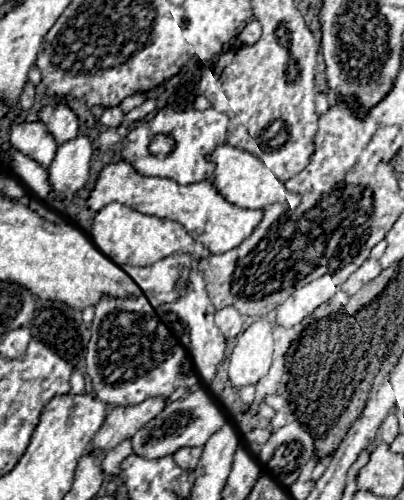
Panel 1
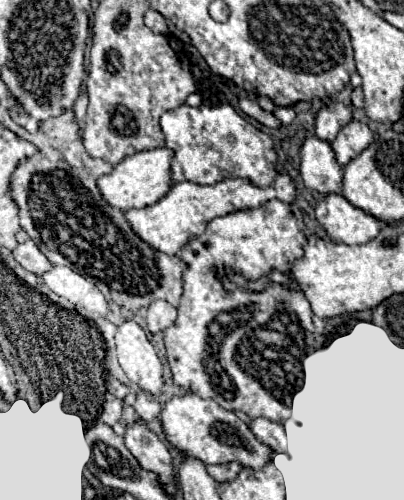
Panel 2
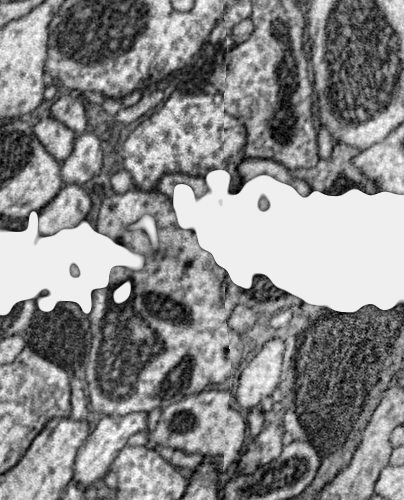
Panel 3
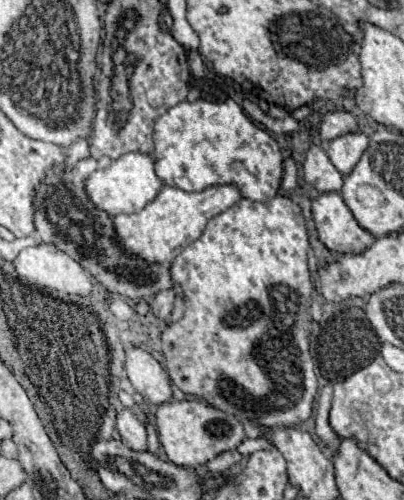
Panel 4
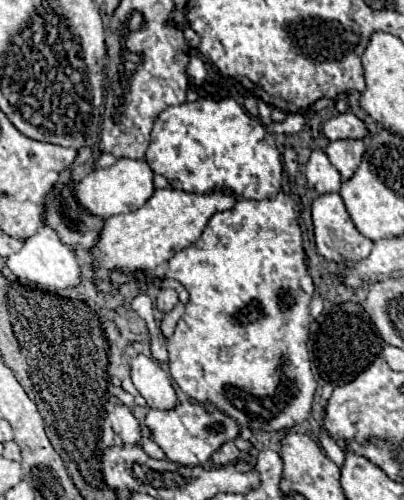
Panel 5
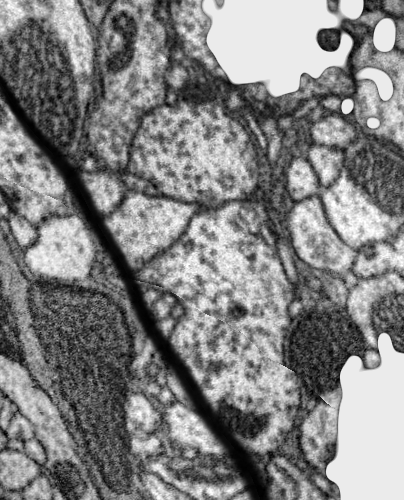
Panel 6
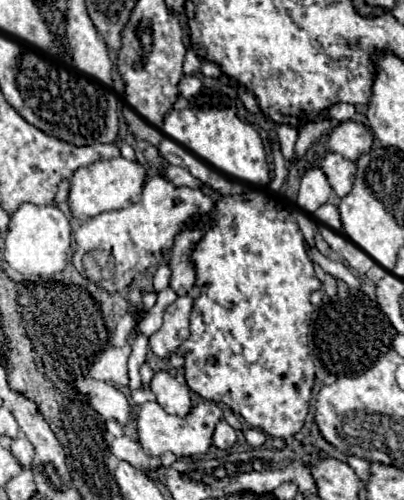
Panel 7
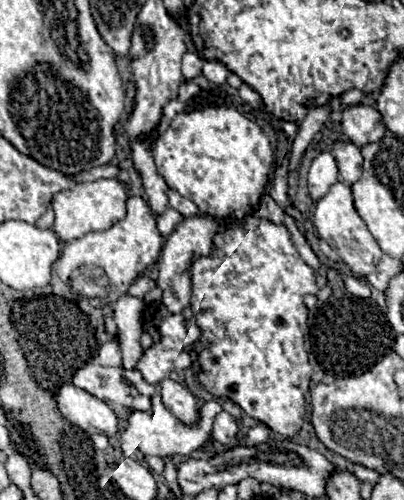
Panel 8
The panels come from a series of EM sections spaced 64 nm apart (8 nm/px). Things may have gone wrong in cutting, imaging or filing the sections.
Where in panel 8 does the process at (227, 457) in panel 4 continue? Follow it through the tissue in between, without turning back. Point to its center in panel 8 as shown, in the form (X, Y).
(225, 429)

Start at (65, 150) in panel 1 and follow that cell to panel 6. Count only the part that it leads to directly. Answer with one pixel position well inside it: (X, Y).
(302, 181)

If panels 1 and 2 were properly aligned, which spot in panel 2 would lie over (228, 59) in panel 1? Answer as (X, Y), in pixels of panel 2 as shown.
(172, 46)

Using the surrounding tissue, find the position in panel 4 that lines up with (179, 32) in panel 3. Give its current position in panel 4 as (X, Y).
(224, 40)

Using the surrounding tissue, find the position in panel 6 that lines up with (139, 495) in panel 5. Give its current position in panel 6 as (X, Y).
(164, 490)

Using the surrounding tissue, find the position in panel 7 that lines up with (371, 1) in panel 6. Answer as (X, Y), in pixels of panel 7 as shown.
(381, 8)

